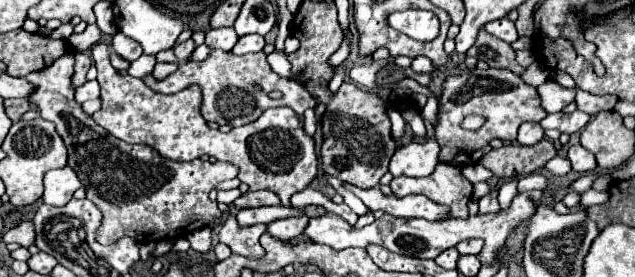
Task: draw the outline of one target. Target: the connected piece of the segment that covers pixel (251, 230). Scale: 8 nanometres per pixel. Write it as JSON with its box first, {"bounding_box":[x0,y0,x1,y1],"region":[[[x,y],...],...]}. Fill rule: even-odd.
{"bounding_box":[218,211,266,255],"region":[[[230,211],[224,227],[218,233],[220,243],[228,245],[232,253],[238,255],[262,255],[260,249],[260,235],[266,231],[266,225],[250,225],[250,227],[240,227],[236,221],[236,215]]]}

